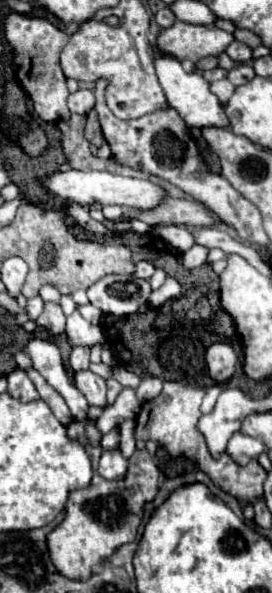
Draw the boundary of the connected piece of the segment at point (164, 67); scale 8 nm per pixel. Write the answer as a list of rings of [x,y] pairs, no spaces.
[[[153,49],[155,51],[155,69],[157,69],[157,77],[159,77],[159,83],[165,91],[165,97],[167,97],[167,103],[185,119],[185,123],[189,127],[195,127],[195,129],[209,129],[209,127],[229,127],[229,119],[217,99],[217,95],[209,89],[209,81],[205,81],[199,73],[191,71],[187,73],[181,65],[179,59],[175,57],[169,57],[165,55],[163,51],[159,49]]]

